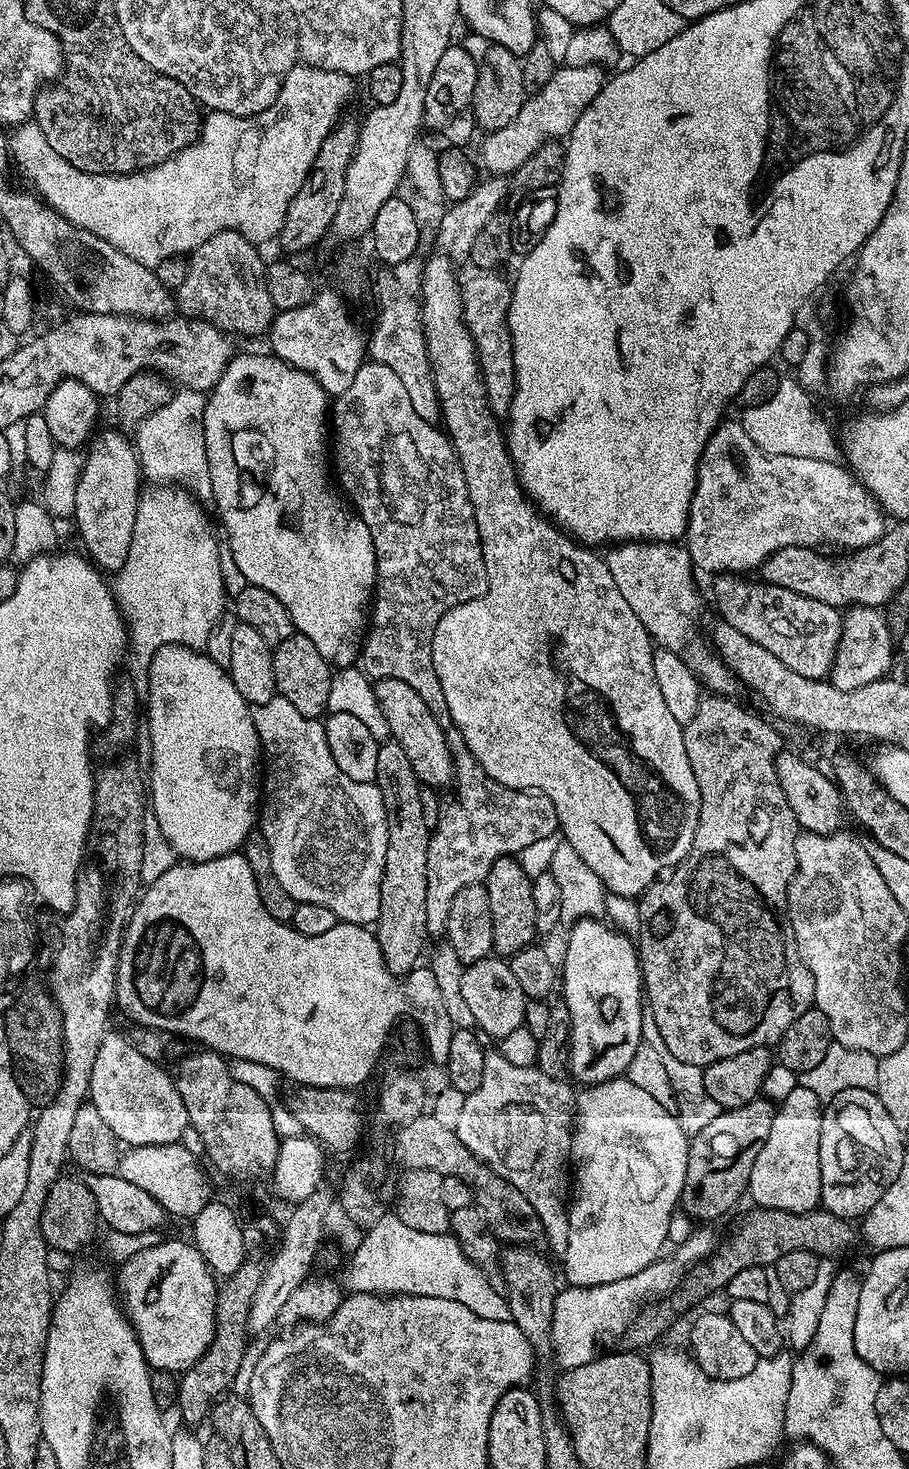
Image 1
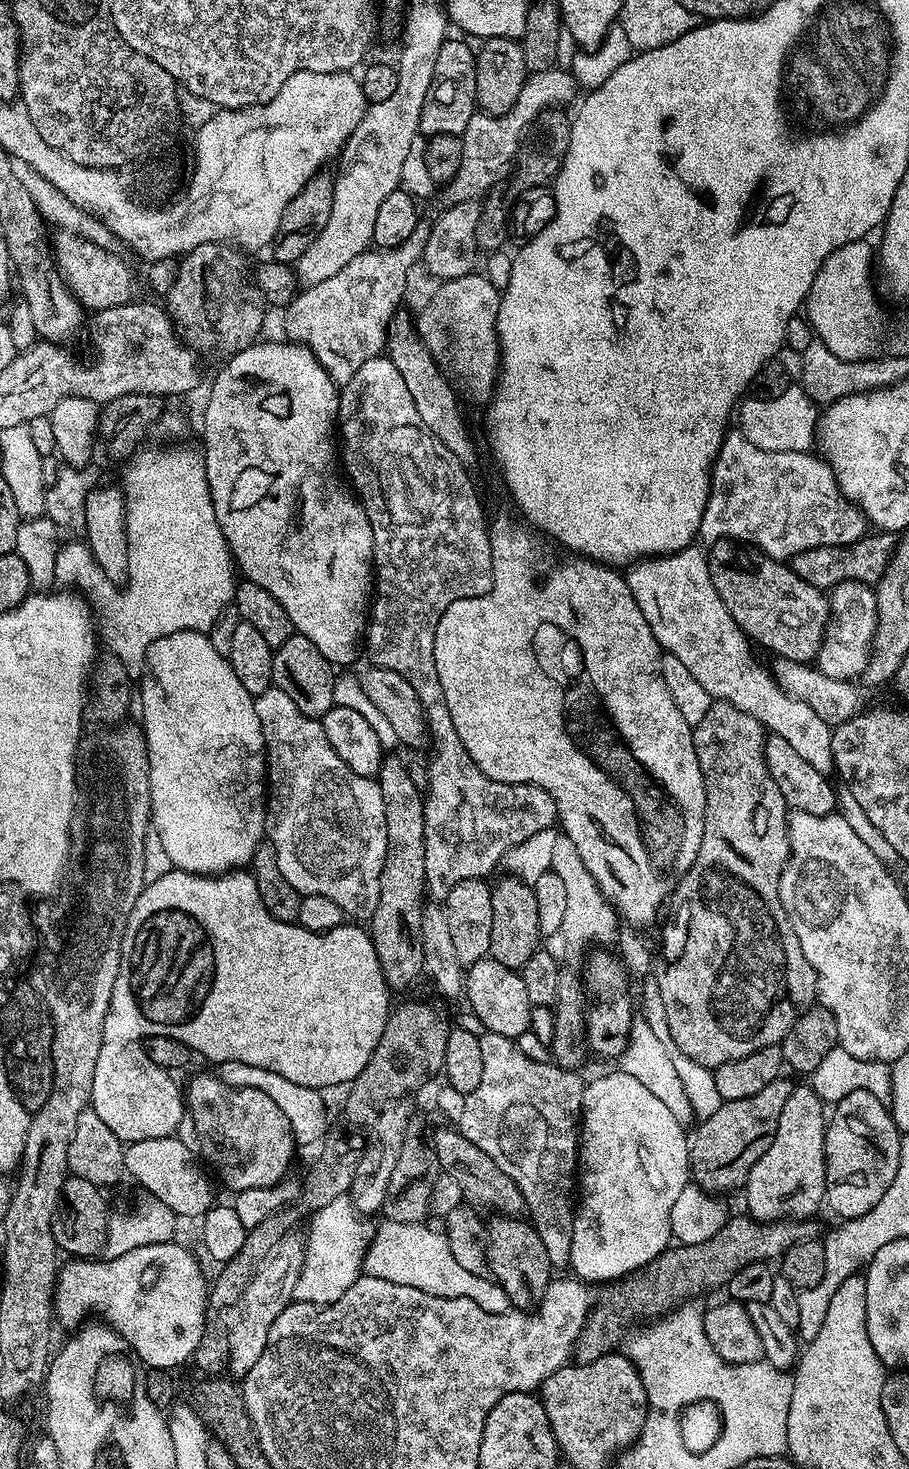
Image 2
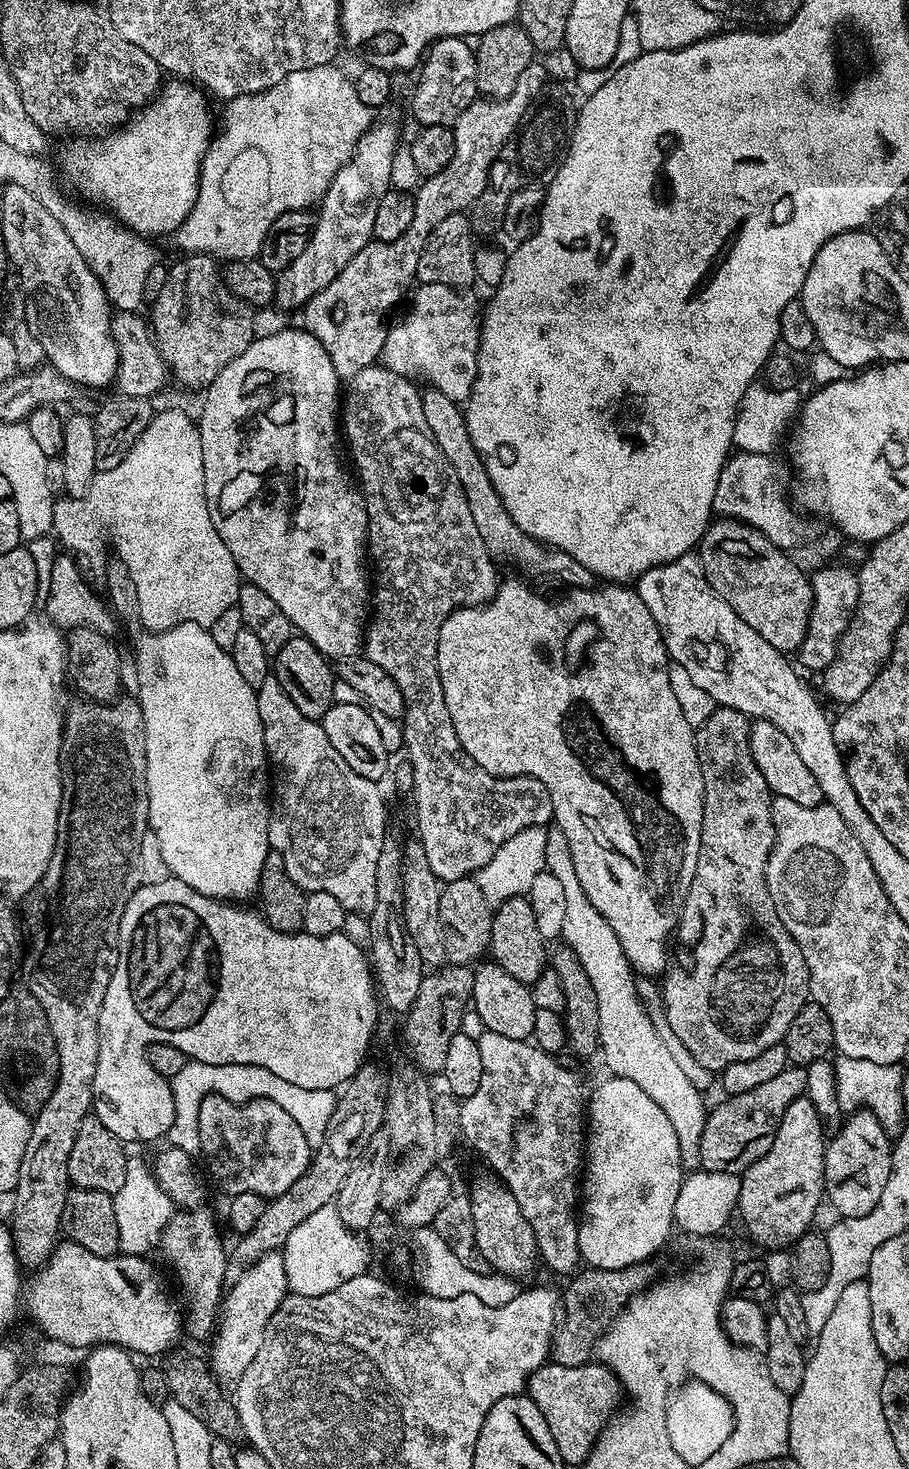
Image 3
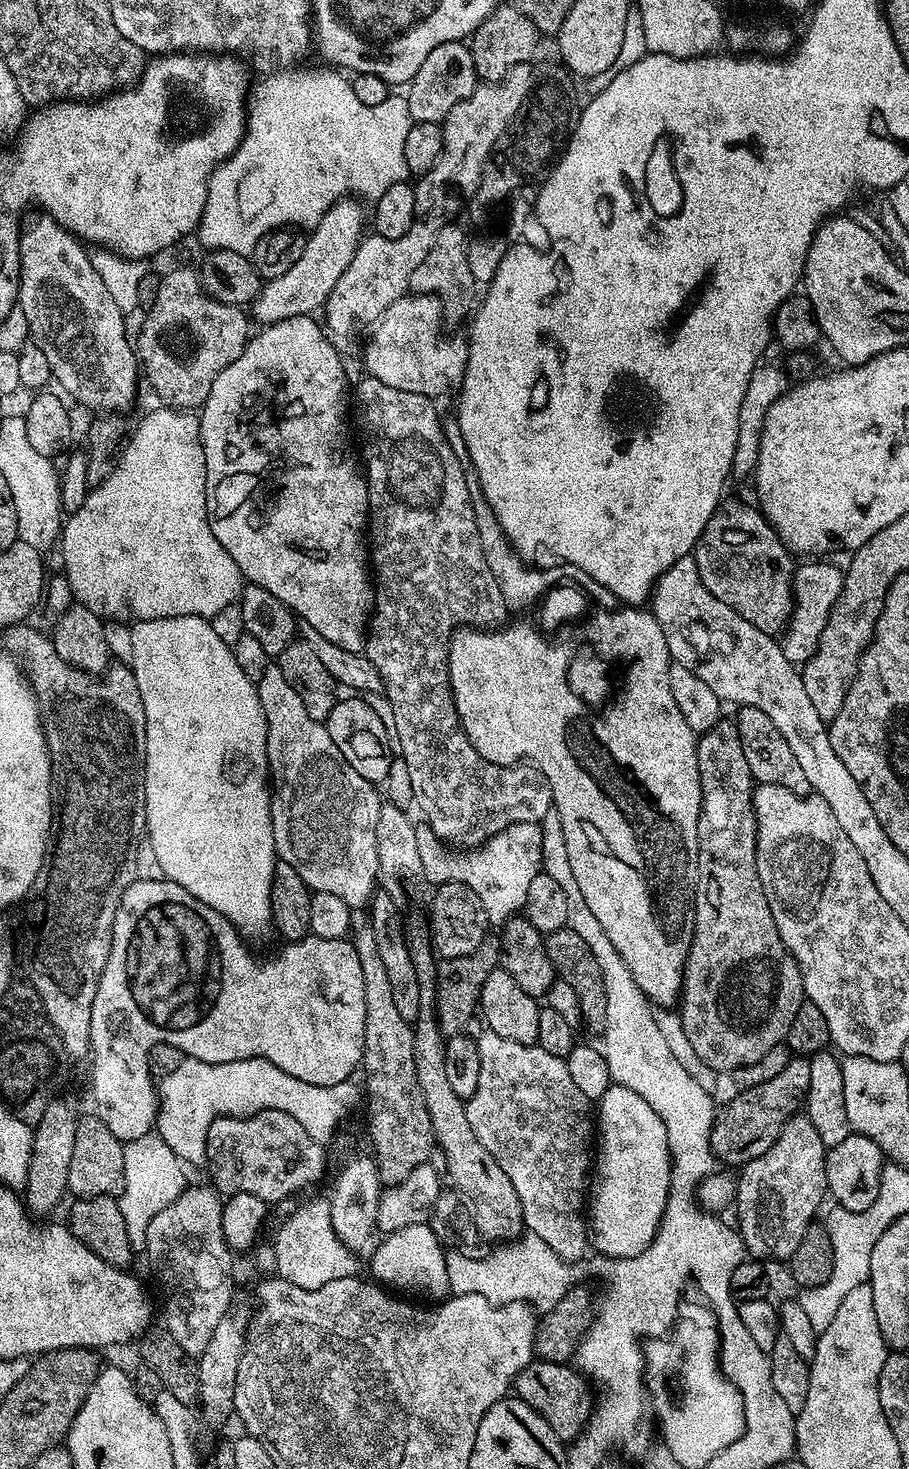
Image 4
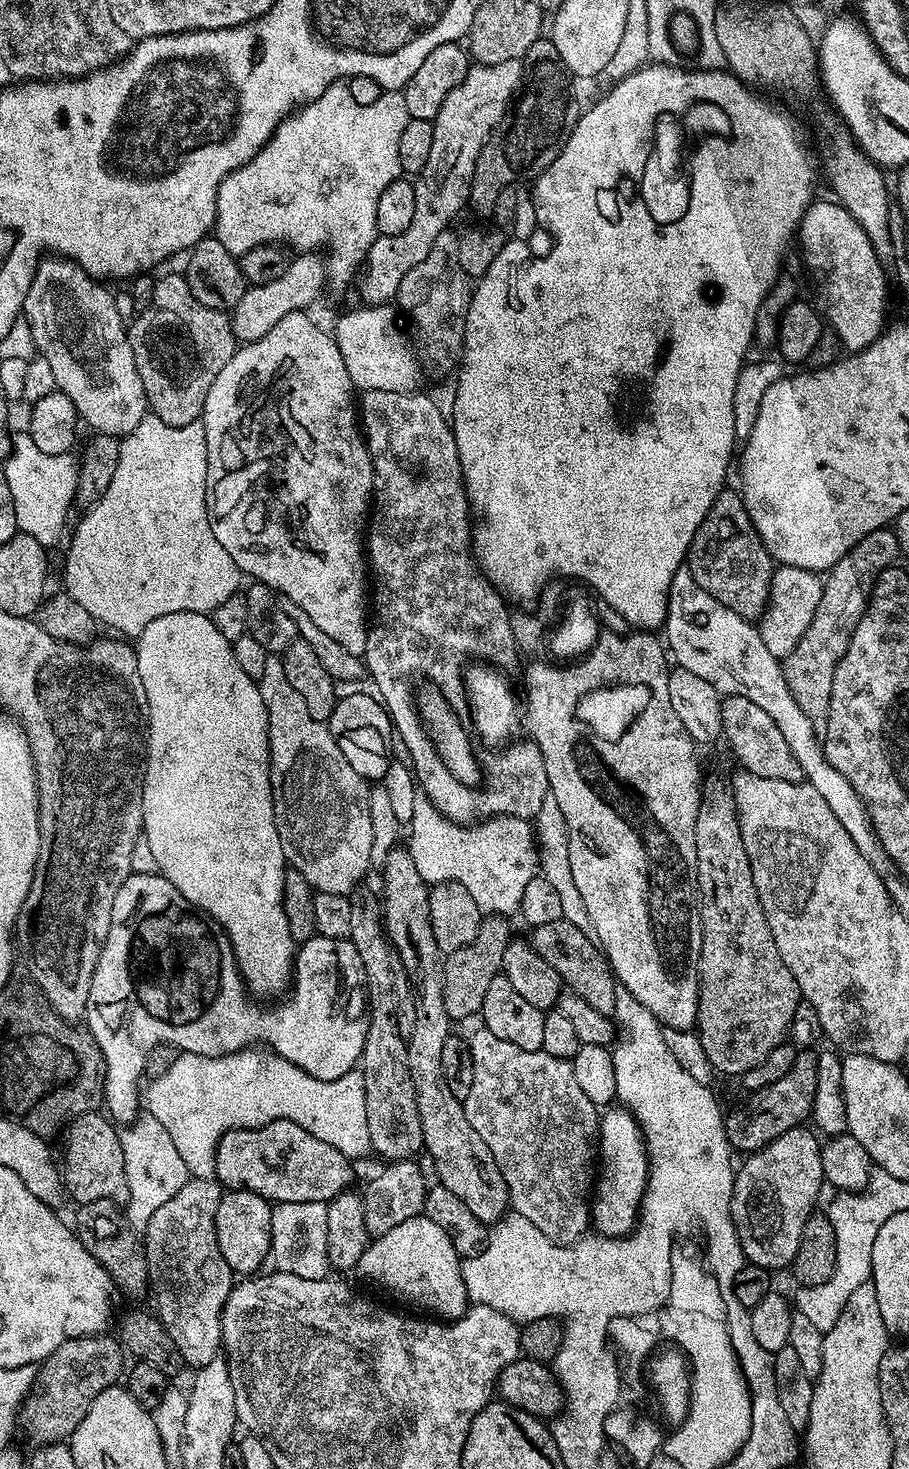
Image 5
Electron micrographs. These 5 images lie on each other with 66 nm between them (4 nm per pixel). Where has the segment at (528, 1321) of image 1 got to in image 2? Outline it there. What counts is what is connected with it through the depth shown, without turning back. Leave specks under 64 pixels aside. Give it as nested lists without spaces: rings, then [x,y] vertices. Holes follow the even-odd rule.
[[[511,1216],[489,1219],[486,1235],[486,1258],[491,1279],[502,1286],[513,1309],[535,1309],[546,1294],[546,1286],[554,1278],[554,1269],[546,1254],[546,1246],[542,1246],[542,1238],[538,1238],[536,1229],[527,1219]]]

